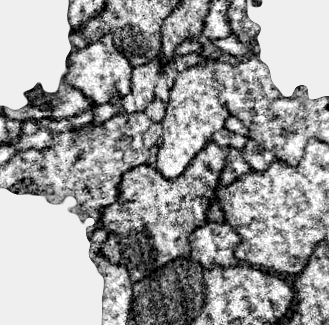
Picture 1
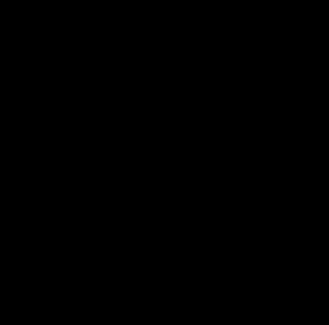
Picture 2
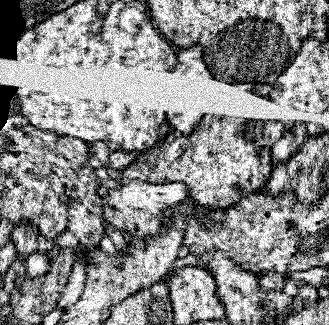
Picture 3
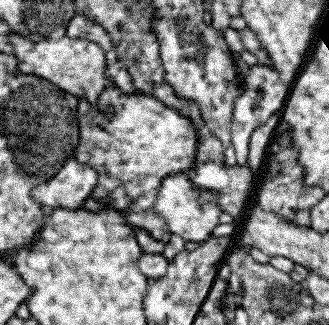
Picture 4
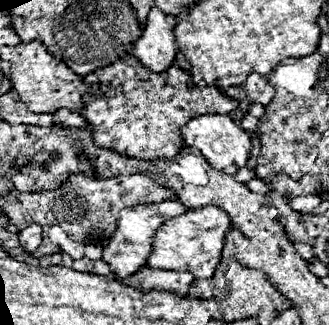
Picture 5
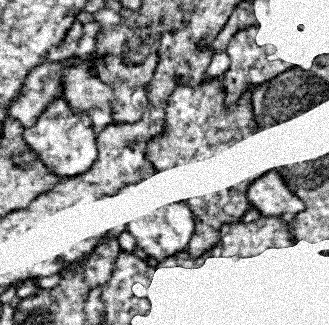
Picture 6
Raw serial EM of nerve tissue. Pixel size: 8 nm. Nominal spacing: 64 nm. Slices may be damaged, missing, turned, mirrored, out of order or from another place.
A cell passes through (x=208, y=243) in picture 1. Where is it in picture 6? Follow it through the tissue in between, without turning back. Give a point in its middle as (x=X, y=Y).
(x=267, y=194)

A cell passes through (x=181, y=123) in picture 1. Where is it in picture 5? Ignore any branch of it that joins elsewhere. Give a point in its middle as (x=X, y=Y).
(x=225, y=145)

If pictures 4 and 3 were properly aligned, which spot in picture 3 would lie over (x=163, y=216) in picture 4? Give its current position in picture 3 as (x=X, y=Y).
(x=133, y=181)

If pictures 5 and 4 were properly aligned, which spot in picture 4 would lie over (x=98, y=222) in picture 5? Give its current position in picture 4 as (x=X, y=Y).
(x=226, y=77)

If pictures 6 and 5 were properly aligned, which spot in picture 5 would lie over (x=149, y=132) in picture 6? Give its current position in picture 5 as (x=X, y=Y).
(x=159, y=162)

